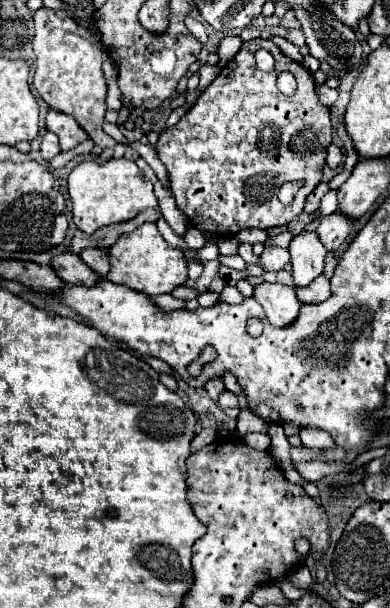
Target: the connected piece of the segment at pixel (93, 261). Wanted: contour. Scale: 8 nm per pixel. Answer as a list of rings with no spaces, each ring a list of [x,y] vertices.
[[[83,249],[79,253],[81,261],[87,263],[87,267],[91,267],[97,275],[105,277],[109,271],[109,259],[107,259],[107,249]]]

